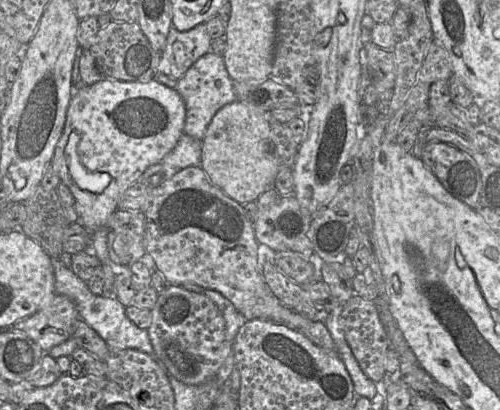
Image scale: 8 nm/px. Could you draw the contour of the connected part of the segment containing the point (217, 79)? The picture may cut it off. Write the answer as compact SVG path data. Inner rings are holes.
M212 51L201 56L186 73L178 79L175 90L185 104L184 134L202 142L205 132L213 116L225 105L239 101L235 85L230 78L223 56Z

